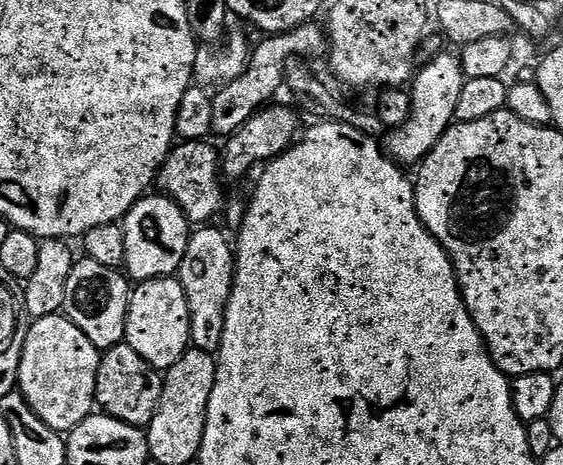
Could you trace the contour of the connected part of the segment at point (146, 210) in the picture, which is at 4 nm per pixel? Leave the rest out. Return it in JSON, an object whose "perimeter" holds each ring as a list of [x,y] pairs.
{"perimeter":[[[145,195],[140,199],[121,222],[125,235],[125,273],[135,283],[158,277],[175,277],[181,267],[181,259],[185,259],[185,247],[189,247],[189,239],[193,232],[187,216],[181,211],[176,201],[166,195],[151,196]]]}

